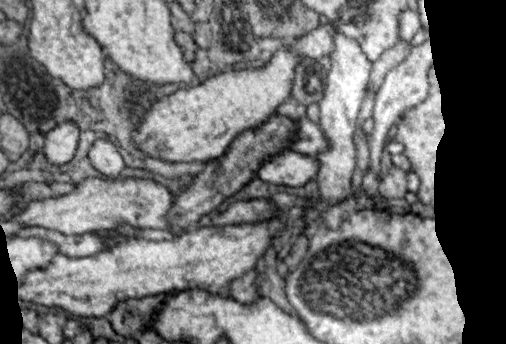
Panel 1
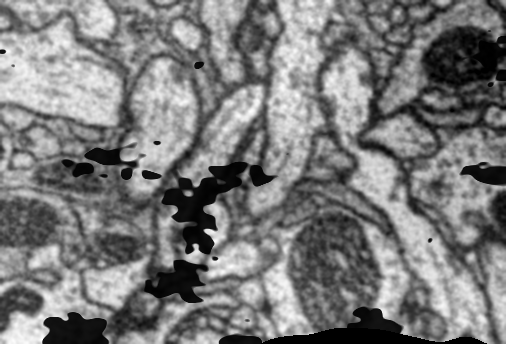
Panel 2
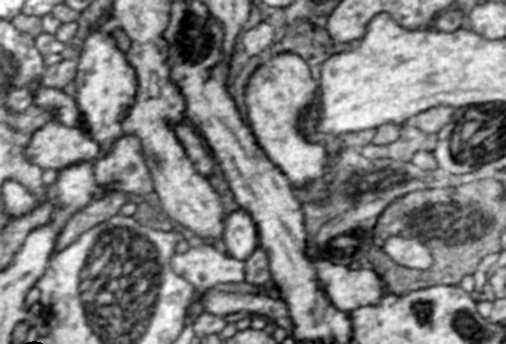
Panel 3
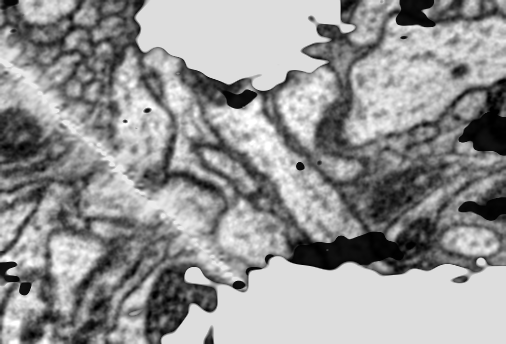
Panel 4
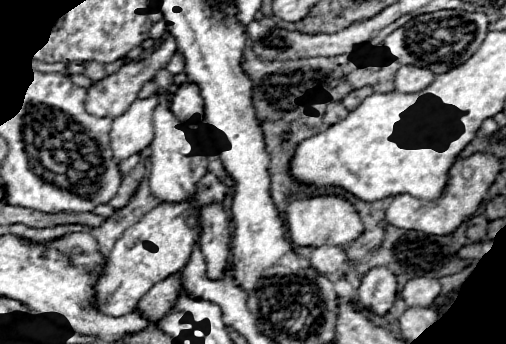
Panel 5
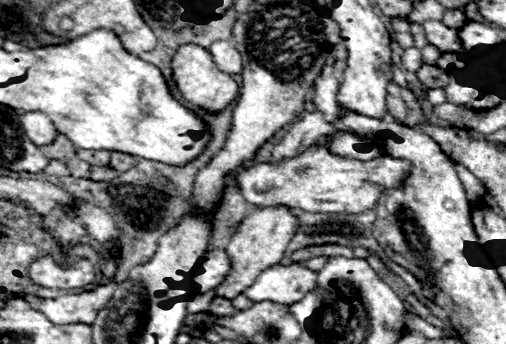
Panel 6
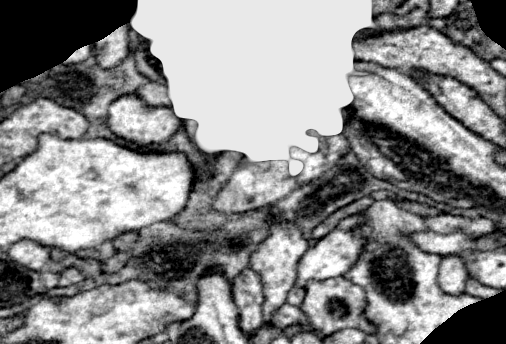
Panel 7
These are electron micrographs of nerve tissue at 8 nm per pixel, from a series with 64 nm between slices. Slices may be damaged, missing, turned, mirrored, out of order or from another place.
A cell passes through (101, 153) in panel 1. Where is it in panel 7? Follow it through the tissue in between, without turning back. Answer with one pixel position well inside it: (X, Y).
(153, 93)

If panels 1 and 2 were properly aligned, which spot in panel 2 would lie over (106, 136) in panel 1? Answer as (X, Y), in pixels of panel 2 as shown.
(161, 37)

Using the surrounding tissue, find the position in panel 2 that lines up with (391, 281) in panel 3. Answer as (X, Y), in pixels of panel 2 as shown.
(64, 280)

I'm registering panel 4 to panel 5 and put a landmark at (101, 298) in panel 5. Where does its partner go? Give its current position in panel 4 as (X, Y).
(95, 207)

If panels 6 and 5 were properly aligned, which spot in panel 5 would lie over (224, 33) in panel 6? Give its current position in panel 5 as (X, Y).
(343, 276)

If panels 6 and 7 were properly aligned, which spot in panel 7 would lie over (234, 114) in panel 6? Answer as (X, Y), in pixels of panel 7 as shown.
(189, 142)

